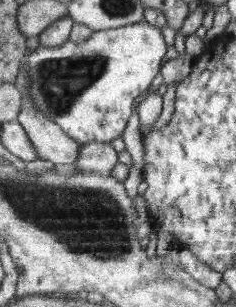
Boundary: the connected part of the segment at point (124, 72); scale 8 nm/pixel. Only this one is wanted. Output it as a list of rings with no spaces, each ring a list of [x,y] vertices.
[[[145,19],[126,27],[94,32],[90,39],[82,43],[69,40],[57,48],[40,45],[30,53],[30,57],[25,58],[25,67],[31,78],[29,91],[44,115],[58,123],[72,139],[82,145],[92,142],[108,143],[124,135],[135,111],[132,109],[134,101],[142,99],[148,93],[152,81],[160,73],[166,53],[168,45],[164,41],[164,28],[148,23]]]

